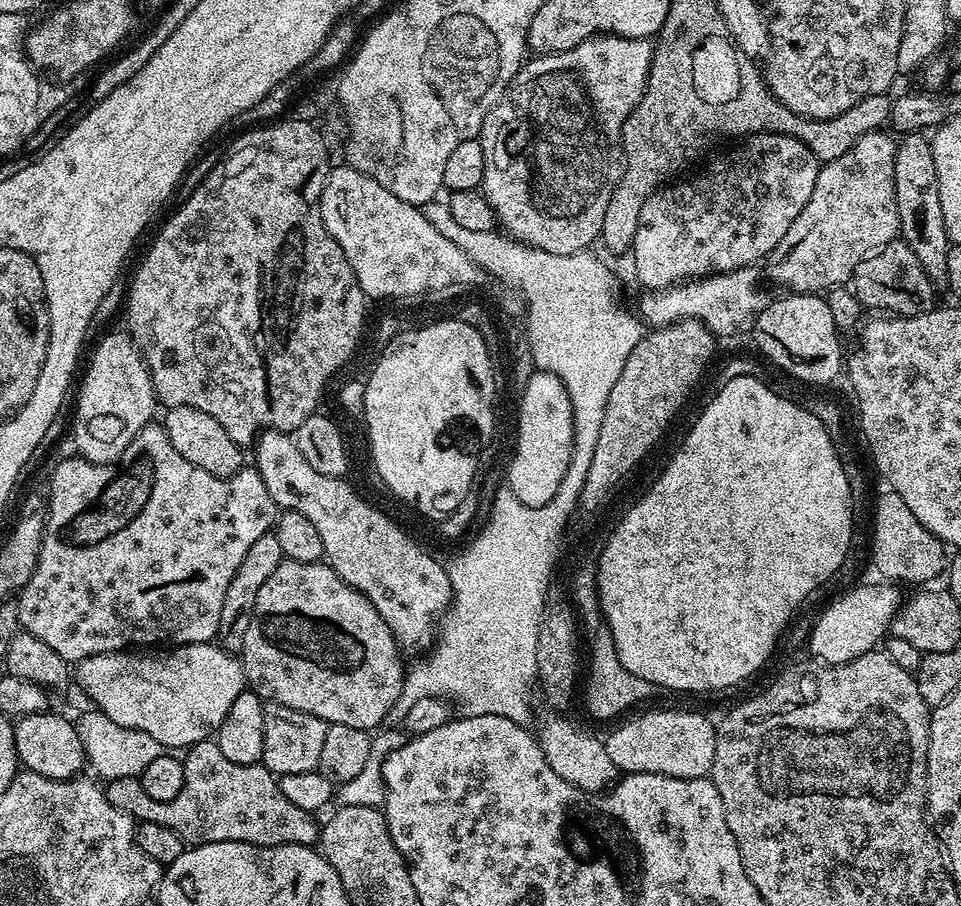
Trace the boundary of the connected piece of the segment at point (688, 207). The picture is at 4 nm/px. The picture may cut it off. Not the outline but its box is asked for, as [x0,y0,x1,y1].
[630,132,821,289]

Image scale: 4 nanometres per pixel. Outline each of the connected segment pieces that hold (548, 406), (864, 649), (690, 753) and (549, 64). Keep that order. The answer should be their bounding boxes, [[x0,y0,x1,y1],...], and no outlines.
[[507,371,574,508],[808,582,902,664],[603,712,716,780],[478,34,653,256]]

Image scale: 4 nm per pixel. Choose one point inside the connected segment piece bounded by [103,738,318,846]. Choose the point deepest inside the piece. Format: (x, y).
(221, 801)

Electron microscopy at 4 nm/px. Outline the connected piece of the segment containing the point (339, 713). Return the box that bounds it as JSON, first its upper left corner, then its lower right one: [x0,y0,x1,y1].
[242,559,406,730]

